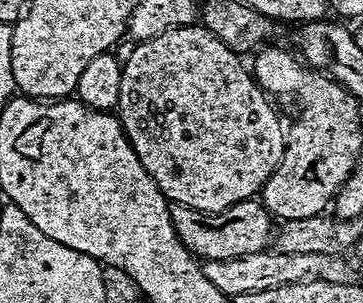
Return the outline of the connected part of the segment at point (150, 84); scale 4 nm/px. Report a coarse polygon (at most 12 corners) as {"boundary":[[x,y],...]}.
{"boundary":[[206,26],[136,43],[115,113],[151,180],[219,214],[286,157]]}

